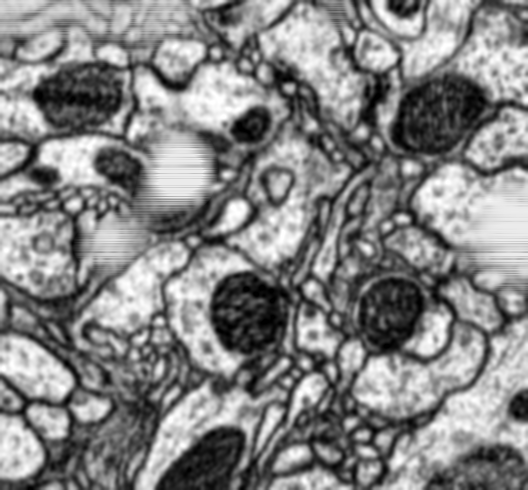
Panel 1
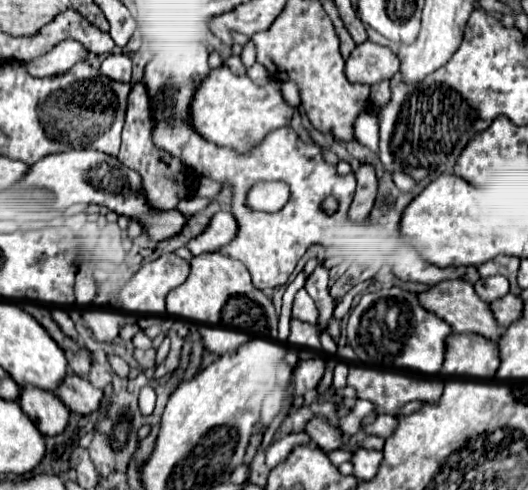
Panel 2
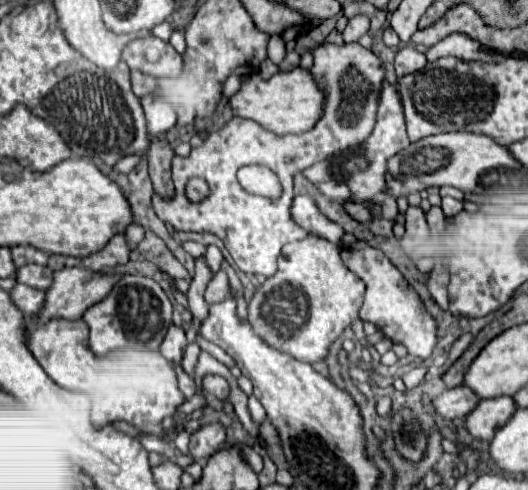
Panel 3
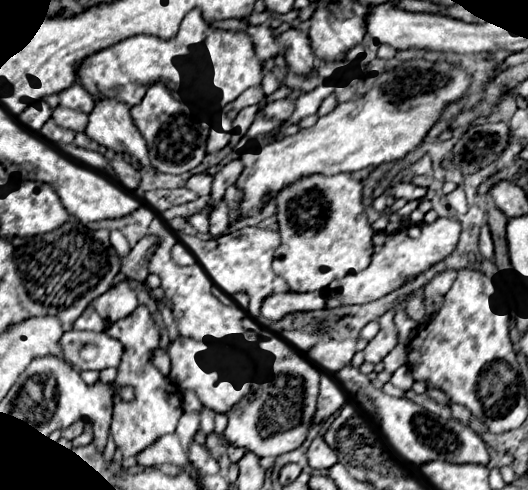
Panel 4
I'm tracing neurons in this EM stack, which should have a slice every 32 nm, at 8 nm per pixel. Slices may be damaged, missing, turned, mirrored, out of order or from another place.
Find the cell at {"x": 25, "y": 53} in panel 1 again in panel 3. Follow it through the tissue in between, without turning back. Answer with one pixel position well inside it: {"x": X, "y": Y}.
{"x": 461, "y": 46}

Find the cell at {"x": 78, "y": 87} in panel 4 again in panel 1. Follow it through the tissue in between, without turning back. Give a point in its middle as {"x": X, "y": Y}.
{"x": 512, "y": 303}

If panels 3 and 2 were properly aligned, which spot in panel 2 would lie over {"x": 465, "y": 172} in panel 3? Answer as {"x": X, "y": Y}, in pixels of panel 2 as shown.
{"x": 64, "y": 191}

